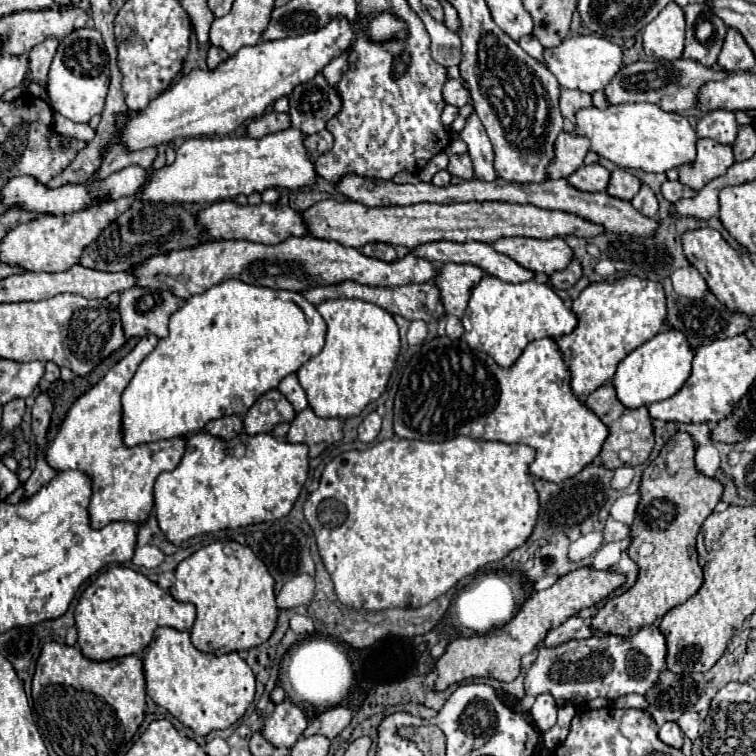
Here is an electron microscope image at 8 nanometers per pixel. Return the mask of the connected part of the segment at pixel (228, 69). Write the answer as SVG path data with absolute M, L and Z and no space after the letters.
M334 19L324 29L314 33L278 41L260 41L254 47L242 47L214 71L192 69L188 75L182 75L172 89L152 99L146 109L136 113L128 111L130 119L120 131L122 143L130 151L138 151L150 145L170 143L178 137L224 137L246 119L262 115L268 105L284 95L290 95L296 85L310 81L318 71L322 71L332 57L354 43L356 27L360 27L360 21L348 23L346 19Z

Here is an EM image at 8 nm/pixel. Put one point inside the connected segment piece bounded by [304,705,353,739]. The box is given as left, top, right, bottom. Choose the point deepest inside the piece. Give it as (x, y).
(330, 723)

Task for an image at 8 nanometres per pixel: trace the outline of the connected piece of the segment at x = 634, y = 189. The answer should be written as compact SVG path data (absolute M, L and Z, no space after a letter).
M614 169L612 175L610 175L610 183L608 183L606 193L612 195L612 197L630 201L638 193L640 185L642 185L640 179L636 175L632 175L630 171L626 171L626 169Z

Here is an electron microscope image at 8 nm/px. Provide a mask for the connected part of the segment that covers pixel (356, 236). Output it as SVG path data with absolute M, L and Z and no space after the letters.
M334 199L320 201L302 213L308 233L336 241L346 247L364 247L366 243L388 243L388 245L402 245L402 247L418 247L430 241L484 241L496 243L500 237L534 237L534 239L552 239L552 237L594 237L600 235L604 229L594 225L578 215L564 213L564 211L548 211L534 205L514 205L502 201L484 201L484 203L450 203L450 205L436 205L436 203L418 203L408 207L366 207L356 201L338 203Z

